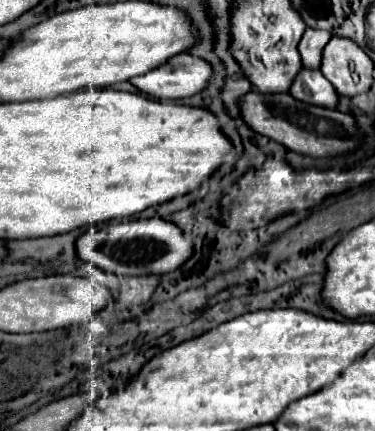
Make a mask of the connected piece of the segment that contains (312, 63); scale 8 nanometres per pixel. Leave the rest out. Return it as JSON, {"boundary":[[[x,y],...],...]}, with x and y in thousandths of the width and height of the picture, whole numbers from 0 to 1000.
{"boundary":[[[829,65],[813,70],[813,79],[797,97],[808,158],[856,158],[861,111],[877,97],[877,88],[883,88],[883,79],[867,70],[829,70]]]}

